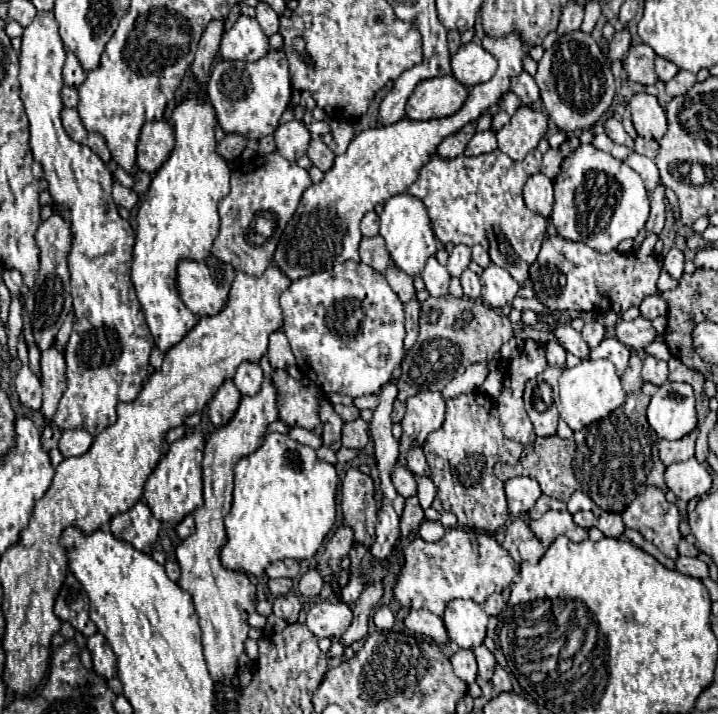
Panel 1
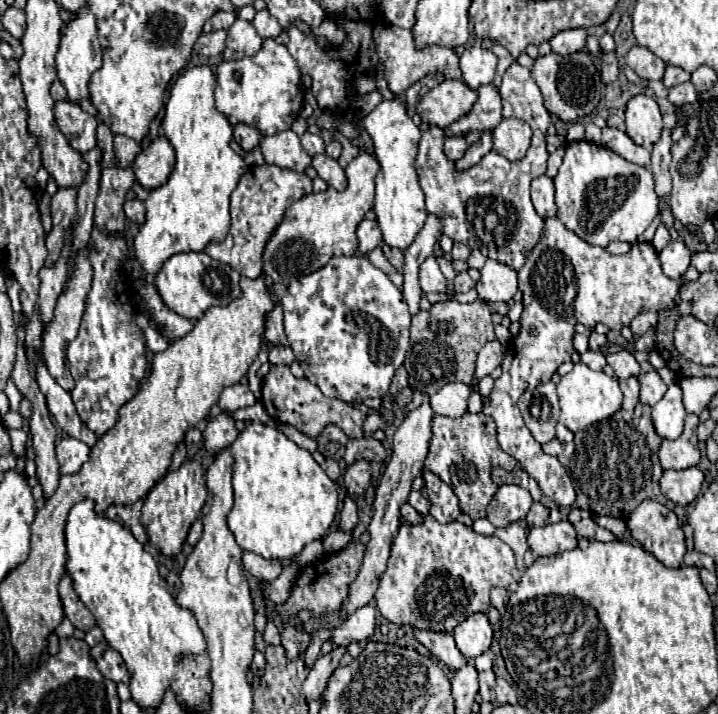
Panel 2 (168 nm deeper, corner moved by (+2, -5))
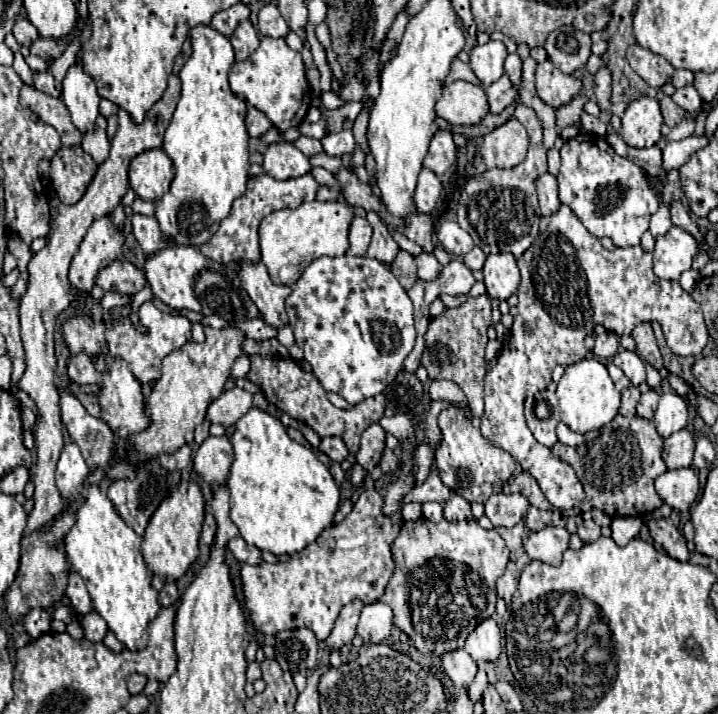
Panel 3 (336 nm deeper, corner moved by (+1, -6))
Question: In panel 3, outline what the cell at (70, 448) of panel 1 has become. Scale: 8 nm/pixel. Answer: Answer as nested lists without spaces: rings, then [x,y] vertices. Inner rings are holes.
[[[69,443],[63,447],[59,463],[57,463],[57,489],[61,491],[63,499],[73,499],[77,495],[85,495],[85,503],[75,513],[75,525],[65,535],[63,547],[67,553],[67,561],[75,573],[79,573],[87,585],[87,591],[93,601],[93,609],[107,621],[109,631],[115,633],[115,637],[125,645],[129,651],[141,651],[147,645],[147,627],[149,623],[159,615],[159,593],[151,587],[151,571],[141,555],[141,537],[125,525],[125,521],[113,511],[113,503],[107,499],[107,495],[101,493],[99,487],[85,487],[83,479],[89,475],[89,467],[75,443]]]

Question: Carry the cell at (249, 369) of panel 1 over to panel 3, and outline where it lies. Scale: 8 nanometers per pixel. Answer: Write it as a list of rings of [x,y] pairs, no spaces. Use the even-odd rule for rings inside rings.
[[[241,387],[225,391],[207,409],[207,419],[211,423],[221,423],[225,427],[237,423],[253,407],[253,395]]]

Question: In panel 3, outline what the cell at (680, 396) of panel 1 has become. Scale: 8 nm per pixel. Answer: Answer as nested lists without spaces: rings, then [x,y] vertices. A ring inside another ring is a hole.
[[[665,389],[659,399],[659,407],[655,411],[653,423],[661,437],[669,437],[687,427],[687,403],[681,395],[671,389]]]

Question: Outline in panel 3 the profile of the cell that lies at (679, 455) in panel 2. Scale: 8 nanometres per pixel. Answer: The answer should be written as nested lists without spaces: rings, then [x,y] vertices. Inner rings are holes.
[[[681,429],[665,439],[663,443],[663,461],[667,469],[691,467],[695,451],[695,433],[691,429]]]

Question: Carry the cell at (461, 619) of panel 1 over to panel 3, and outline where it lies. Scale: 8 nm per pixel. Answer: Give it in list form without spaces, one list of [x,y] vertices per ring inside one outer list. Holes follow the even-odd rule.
[[[493,619],[479,623],[463,647],[475,661],[495,661],[501,653],[501,631]]]

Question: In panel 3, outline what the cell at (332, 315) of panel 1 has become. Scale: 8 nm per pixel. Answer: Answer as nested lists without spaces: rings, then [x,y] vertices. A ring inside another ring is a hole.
[[[319,257],[293,285],[293,293],[285,299],[285,309],[295,343],[305,351],[305,361],[311,365],[323,389],[339,393],[353,405],[383,393],[393,383],[417,339],[411,299],[395,275],[381,261],[369,257]]]

